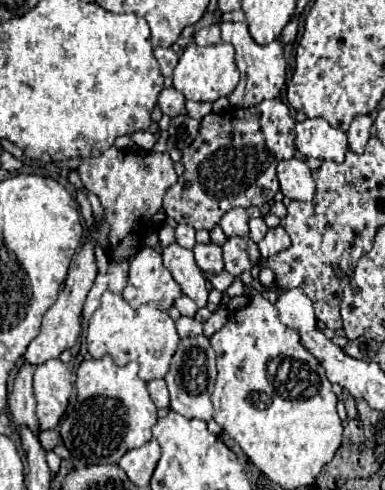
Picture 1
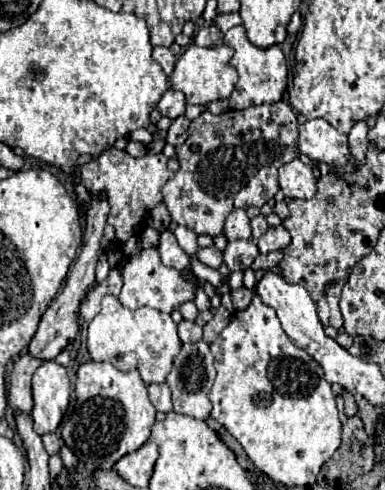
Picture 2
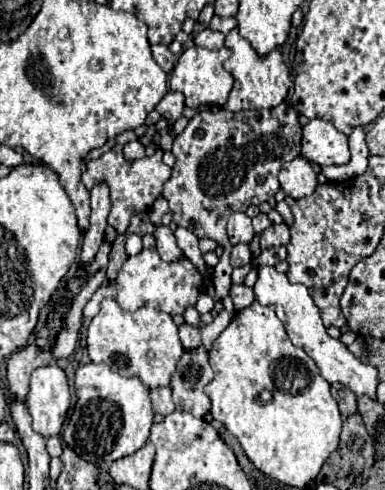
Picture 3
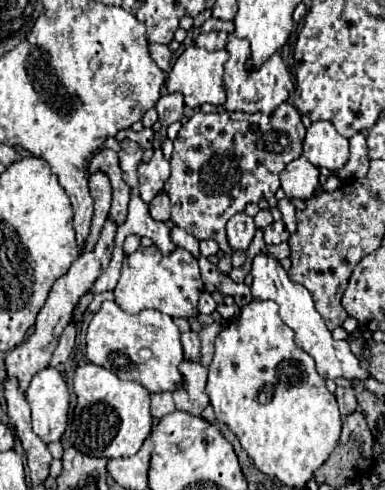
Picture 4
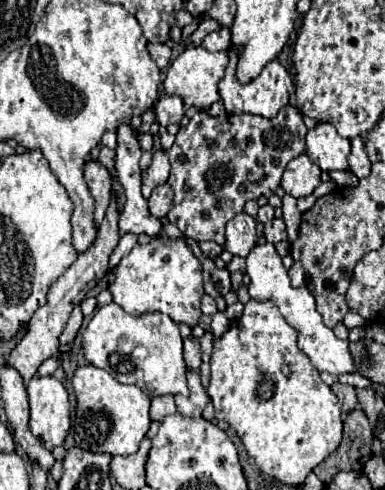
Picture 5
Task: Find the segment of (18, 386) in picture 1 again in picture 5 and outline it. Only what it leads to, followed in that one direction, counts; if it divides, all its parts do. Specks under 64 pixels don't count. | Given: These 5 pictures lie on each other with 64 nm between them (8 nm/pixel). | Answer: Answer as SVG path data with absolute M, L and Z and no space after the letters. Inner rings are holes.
M112 194L110 206L108 206L106 216L104 216L104 220L102 220L102 224L100 224L100 230L98 230L98 240L96 240L96 244L94 244L88 252L80 254L78 260L56 280L56 284L54 284L54 286L50 288L50 292L48 292L46 304L44 304L42 308L38 308L38 310L34 312L34 316L30 318L26 336L20 340L20 344L12 350L12 354L10 354L10 358L8 358L8 364L10 364L12 368L16 368L16 370L22 374L24 382L28 382L28 380L34 376L34 372L38 370L38 366L40 366L44 360L48 360L50 356L54 356L54 354L58 352L58 338L60 338L60 334L62 334L62 330L64 330L64 326L66 326L66 322L68 322L68 318L70 318L70 314L72 314L72 310L74 310L74 306L80 304L80 300L82 300L82 298L92 290L92 286L96 286L96 282L104 276L104 268L106 268L106 264L108 264L108 258L110 258L112 250L116 248L116 244L118 244L118 240L120 240L120 234L118 234L118 218L120 218L120 204L118 204L116 196Z

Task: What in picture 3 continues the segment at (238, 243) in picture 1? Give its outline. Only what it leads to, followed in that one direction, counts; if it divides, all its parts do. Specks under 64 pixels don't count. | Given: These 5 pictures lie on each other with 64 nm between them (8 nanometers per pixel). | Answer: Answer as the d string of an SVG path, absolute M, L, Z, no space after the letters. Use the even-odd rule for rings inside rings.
M238 244L238 246L234 246L232 248L232 256L230 256L230 264L234 266L234 268L238 268L238 266L244 266L244 264L248 264L250 262L250 246L248 244Z

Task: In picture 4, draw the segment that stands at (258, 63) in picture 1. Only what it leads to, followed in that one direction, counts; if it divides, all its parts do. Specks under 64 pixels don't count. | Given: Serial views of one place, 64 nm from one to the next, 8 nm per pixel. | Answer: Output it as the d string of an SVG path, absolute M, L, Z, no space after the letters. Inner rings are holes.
M230 34L226 50L230 54L230 60L224 66L224 90L226 90L226 104L224 108L228 112L240 110L240 112L262 112L262 114L272 114L282 102L288 100L290 91L295 89L295 83L289 70L286 70L280 54L274 54L268 62L260 66L260 70L246 70L244 62L248 58L248 42L236 38Z

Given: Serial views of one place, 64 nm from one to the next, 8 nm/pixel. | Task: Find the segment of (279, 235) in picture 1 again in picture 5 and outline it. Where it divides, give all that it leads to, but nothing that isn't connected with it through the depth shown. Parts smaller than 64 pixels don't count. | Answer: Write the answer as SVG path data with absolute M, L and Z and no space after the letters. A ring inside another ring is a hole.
M282 218L268 220L268 224L264 224L264 238L266 238L268 242L272 242L272 244L286 240L286 226L284 226L284 220L282 220Z

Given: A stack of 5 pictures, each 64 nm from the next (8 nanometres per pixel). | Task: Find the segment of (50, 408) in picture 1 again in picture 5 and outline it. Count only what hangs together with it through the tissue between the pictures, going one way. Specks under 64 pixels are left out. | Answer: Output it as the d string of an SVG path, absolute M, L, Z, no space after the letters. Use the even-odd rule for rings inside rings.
M54 376L32 378L28 398L32 434L48 450L62 446L70 430L70 400L62 382Z

